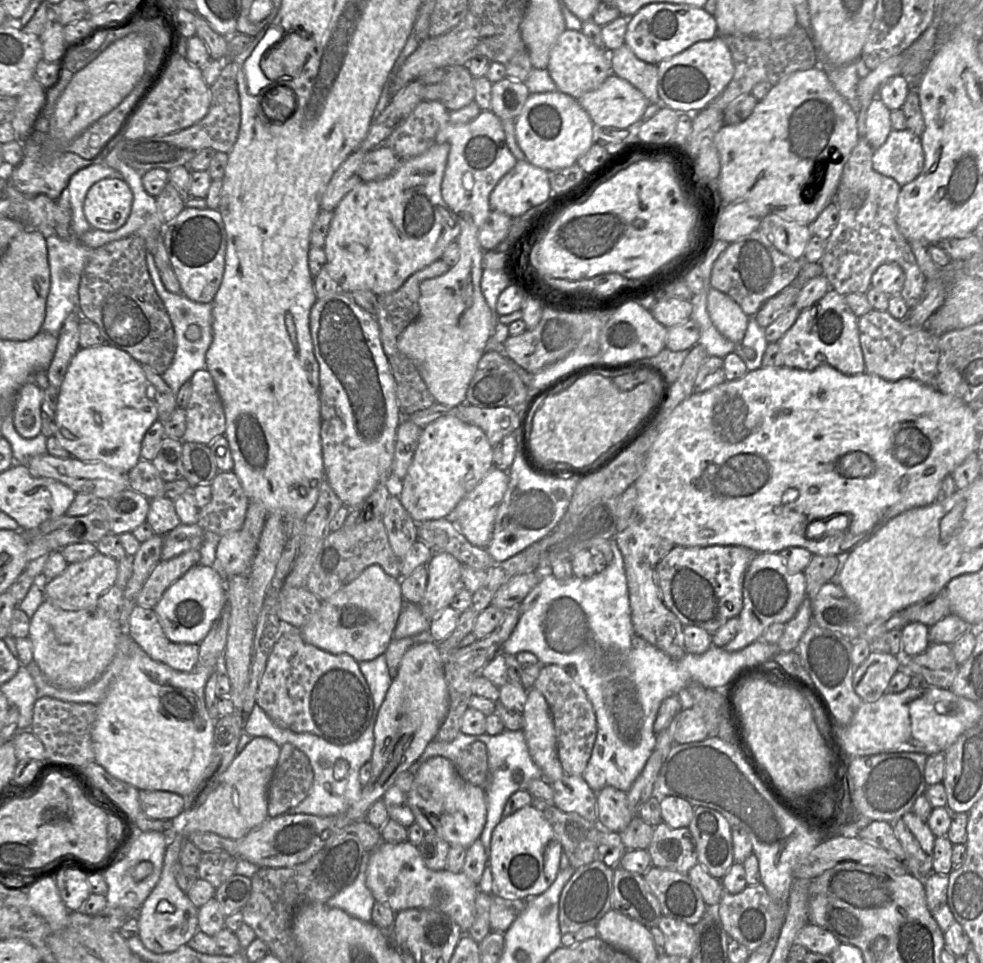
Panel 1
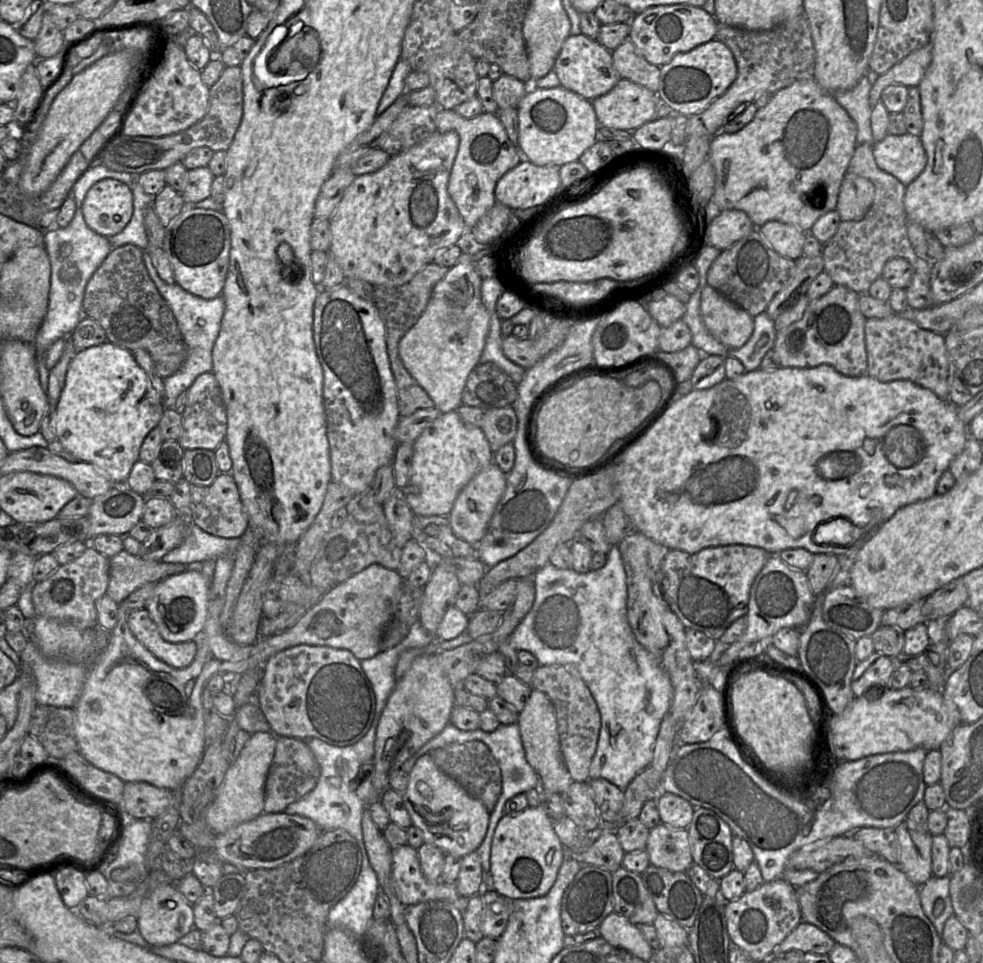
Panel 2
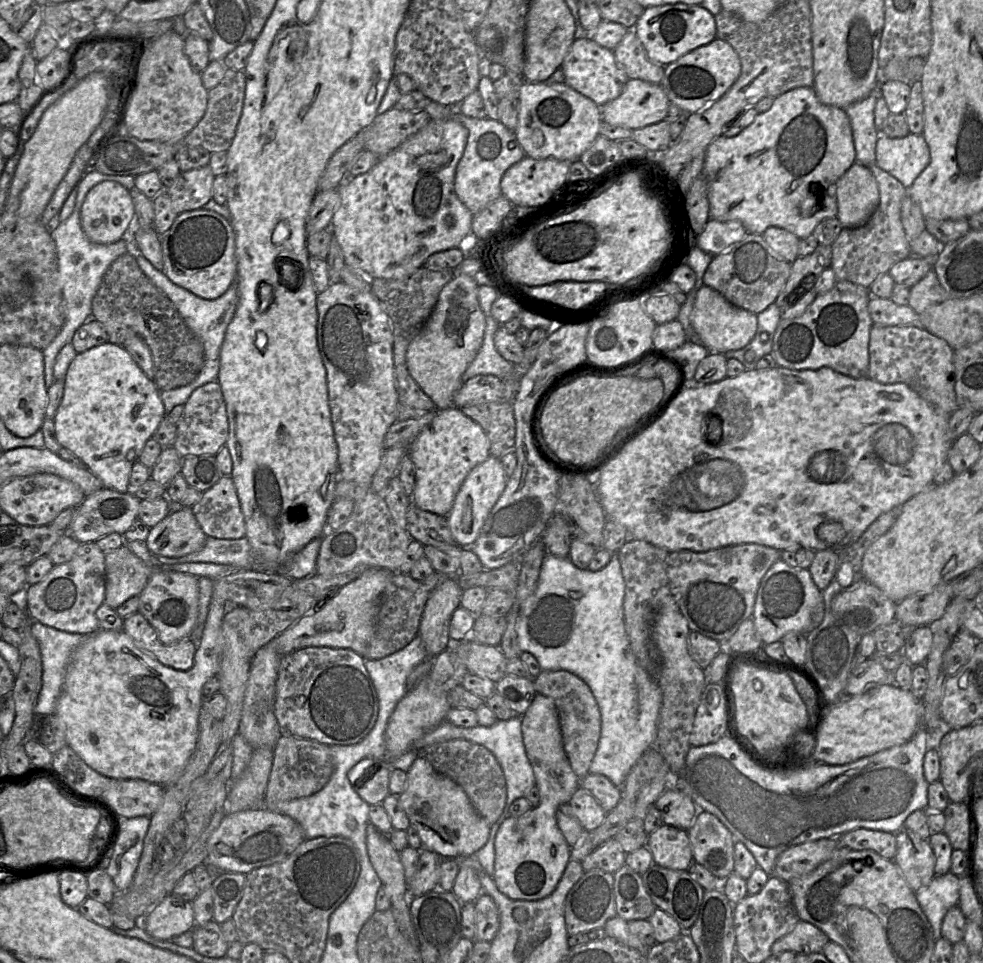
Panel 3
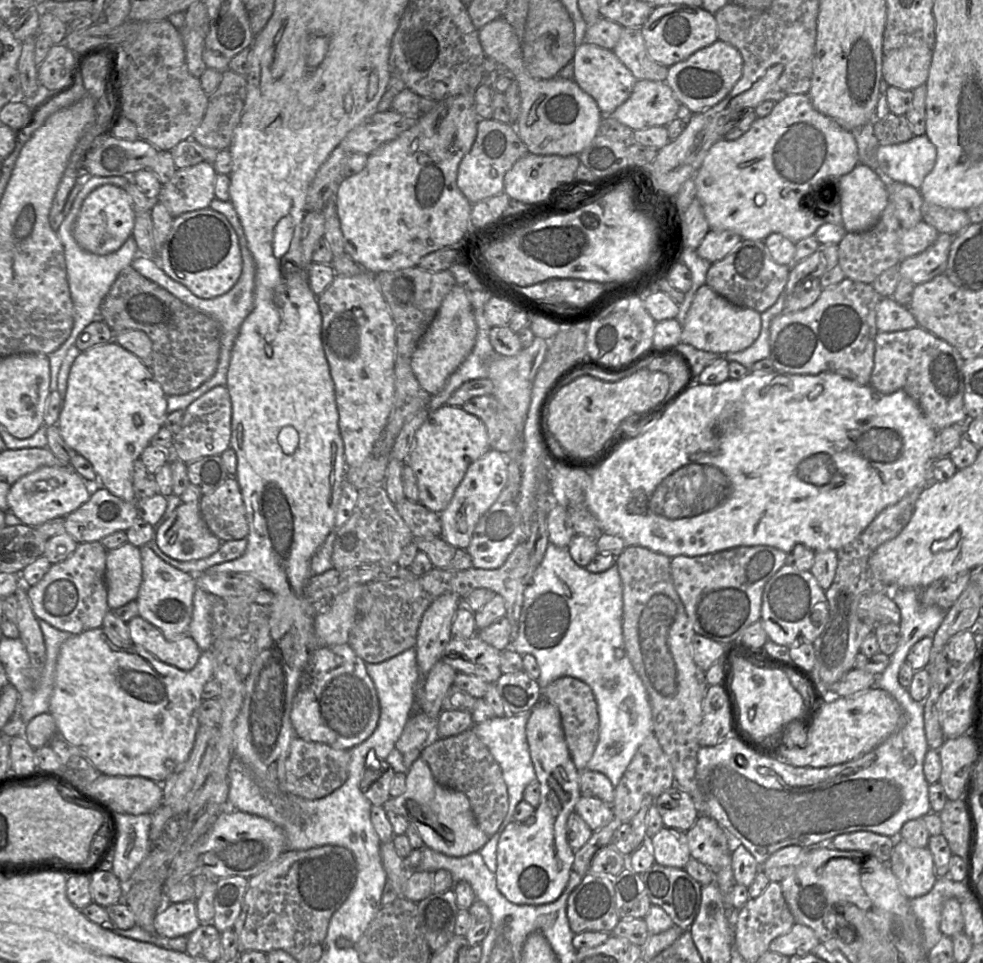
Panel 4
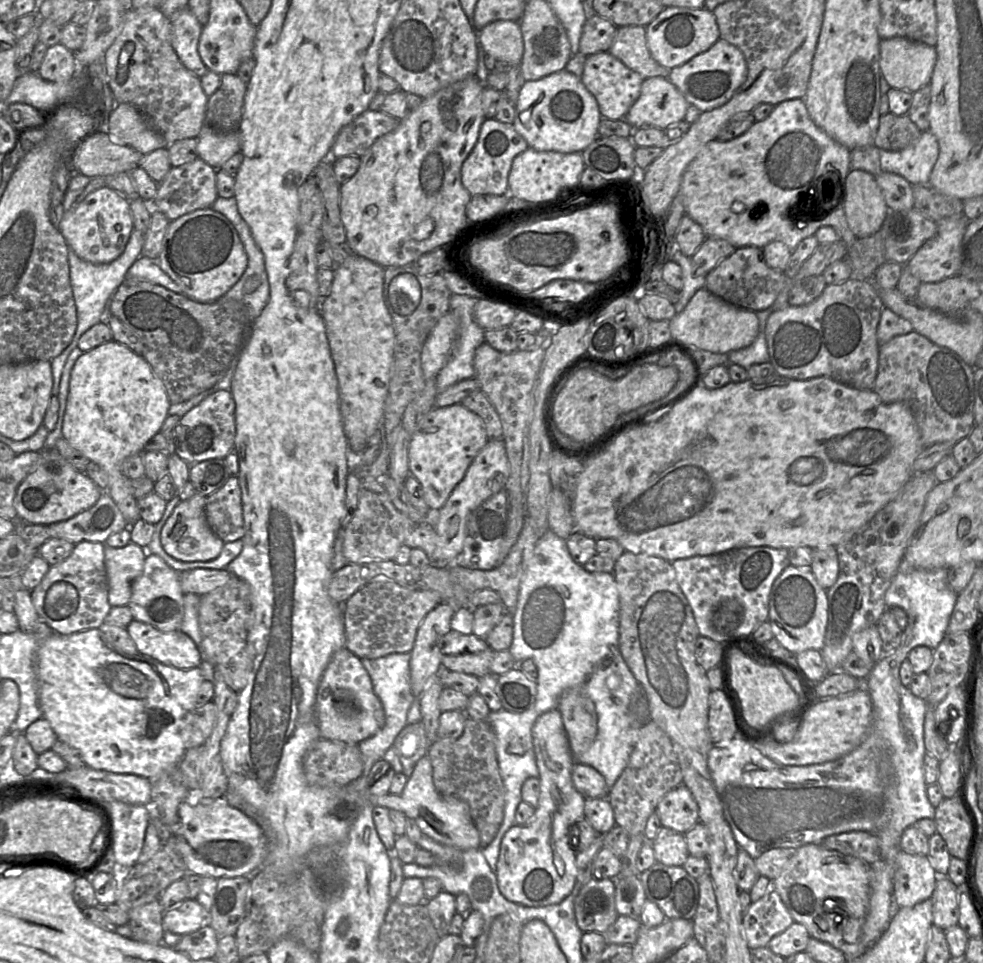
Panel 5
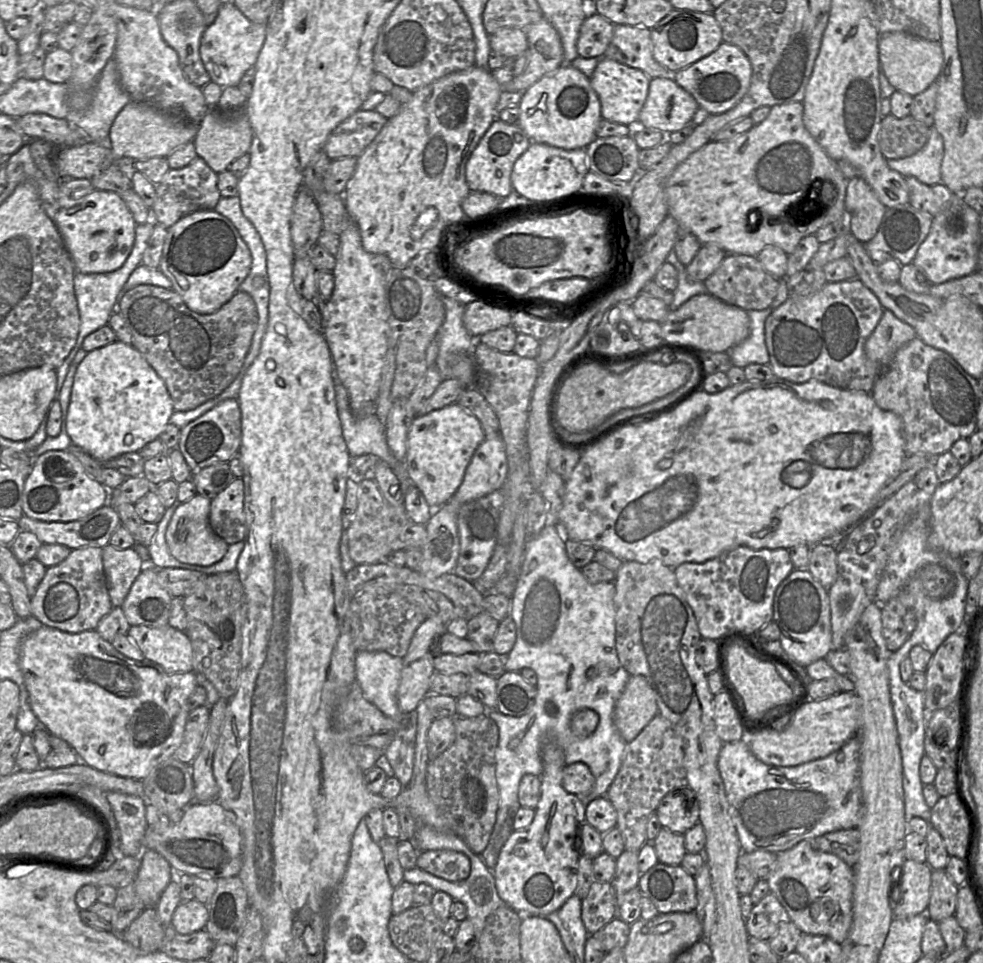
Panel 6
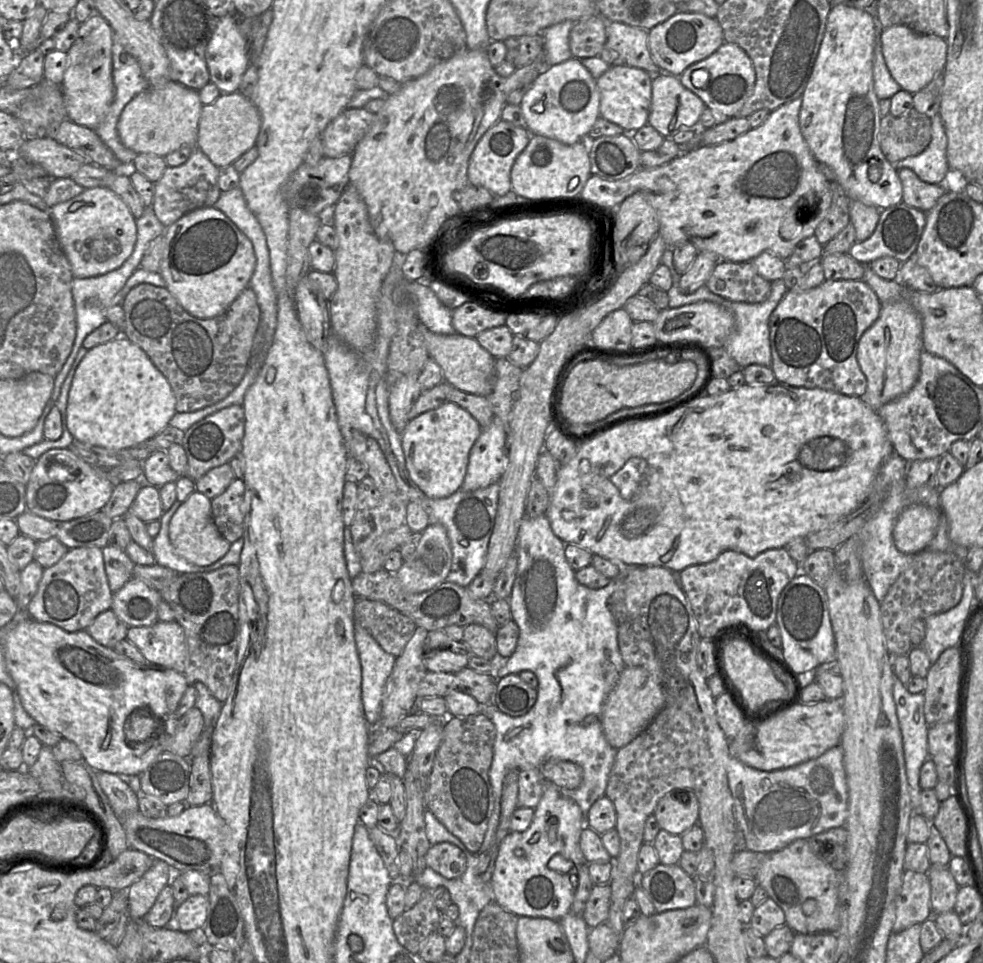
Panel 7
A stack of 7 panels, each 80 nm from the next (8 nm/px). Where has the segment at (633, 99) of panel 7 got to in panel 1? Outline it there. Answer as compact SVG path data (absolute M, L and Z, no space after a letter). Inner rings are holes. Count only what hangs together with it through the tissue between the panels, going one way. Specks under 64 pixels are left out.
M566 29L551 50L547 71L557 91L579 99L600 87L612 74L610 54L606 49L595 46L582 31Z

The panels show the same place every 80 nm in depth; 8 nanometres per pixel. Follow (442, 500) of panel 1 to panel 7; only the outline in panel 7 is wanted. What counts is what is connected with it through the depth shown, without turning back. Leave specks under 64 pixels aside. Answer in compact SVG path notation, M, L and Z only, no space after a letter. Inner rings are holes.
M445 402L409 420L401 433L401 445L410 478L429 498L455 493L464 481L470 450L481 431L472 415L453 402Z

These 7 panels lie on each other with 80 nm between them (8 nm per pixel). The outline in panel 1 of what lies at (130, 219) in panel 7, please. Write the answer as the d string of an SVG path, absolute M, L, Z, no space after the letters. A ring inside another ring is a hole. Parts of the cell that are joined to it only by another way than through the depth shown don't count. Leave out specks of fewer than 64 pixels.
M104 178L87 192L84 214L91 227L103 231L115 231L130 216L133 193L123 178Z

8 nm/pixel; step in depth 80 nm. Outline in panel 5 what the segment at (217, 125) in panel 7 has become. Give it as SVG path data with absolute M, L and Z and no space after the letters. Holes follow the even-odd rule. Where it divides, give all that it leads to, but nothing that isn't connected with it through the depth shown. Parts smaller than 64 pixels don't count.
M204 124L197 136L198 157L216 170L221 169L240 150L241 137L238 129L221 132Z

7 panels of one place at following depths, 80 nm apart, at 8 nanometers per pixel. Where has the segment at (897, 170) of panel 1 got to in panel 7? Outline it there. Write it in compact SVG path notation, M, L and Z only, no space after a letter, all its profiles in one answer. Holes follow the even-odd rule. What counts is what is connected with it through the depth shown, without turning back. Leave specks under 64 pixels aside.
M938 114L931 119L931 122L931 141L927 148L918 155L896 162L894 167L897 170L909 168L926 183L945 184L953 176L946 156L947 136Z

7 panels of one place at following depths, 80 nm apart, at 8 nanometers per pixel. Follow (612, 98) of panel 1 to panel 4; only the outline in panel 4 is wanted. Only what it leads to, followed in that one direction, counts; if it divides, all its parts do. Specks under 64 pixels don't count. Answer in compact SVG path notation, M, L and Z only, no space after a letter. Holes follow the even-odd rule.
M638 80L630 97L610 116L633 131L667 127L680 107L666 82Z

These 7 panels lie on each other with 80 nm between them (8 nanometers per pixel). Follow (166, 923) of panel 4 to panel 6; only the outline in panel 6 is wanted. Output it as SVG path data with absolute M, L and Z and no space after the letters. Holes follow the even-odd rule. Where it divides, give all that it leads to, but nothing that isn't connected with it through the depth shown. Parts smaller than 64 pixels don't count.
M197 899L181 901L174 910L170 927L181 935L203 930L208 920L207 906Z

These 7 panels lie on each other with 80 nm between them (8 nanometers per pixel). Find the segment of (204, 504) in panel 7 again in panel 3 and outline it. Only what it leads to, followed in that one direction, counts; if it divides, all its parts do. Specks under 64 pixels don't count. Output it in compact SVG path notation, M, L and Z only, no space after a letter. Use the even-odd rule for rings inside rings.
M183 507L150 528L145 543L153 555L181 557L202 549L206 539L192 508Z

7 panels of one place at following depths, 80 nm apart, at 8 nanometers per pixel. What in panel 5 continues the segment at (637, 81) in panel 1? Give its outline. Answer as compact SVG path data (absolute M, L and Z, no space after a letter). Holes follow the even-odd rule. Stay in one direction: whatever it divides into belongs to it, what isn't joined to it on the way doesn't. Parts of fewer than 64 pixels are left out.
M643 26L618 27L609 53L643 79L669 76L670 70L651 56L646 41L646 28Z

